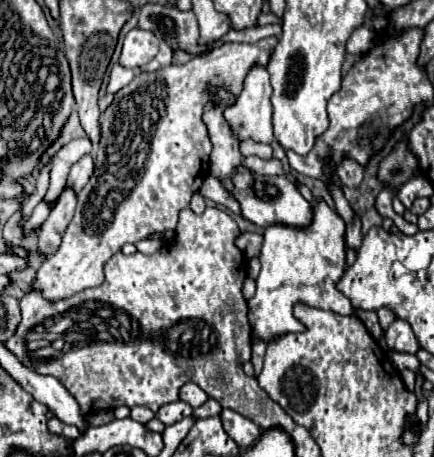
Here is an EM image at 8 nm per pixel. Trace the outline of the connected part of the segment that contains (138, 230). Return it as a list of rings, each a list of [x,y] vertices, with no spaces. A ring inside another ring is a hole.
[[[266,37],[252,45],[228,43],[220,49],[214,49],[206,57],[188,61],[186,65],[170,65],[154,73],[138,73],[130,85],[114,95],[112,107],[104,111],[94,173],[78,193],[74,219],[62,237],[60,249],[40,267],[34,289],[38,289],[46,299],[58,301],[84,289],[98,287],[104,281],[104,265],[126,241],[136,243],[154,233],[176,229],[178,213],[190,207],[190,199],[196,189],[200,189],[204,173],[208,171],[208,151],[212,151],[212,143],[202,121],[202,111],[210,95],[208,89],[222,87],[230,93],[240,93],[248,71],[254,65],[266,67],[276,43],[276,37]]]

